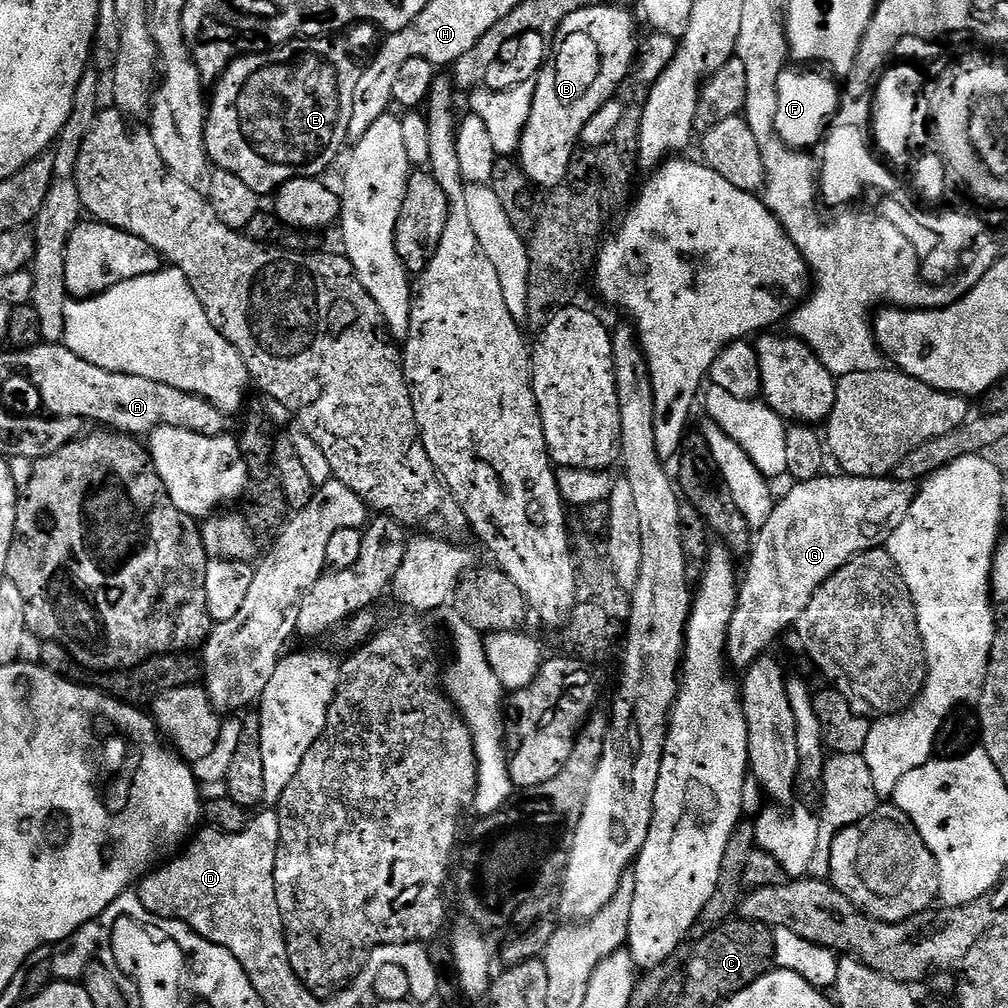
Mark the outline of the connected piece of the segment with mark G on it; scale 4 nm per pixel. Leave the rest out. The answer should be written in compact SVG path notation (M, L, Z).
M821 474L815 476L812 480L801 480L793 483L792 489L785 494L784 497L777 499L772 506L770 518L766 518L766 526L755 529L754 539L750 545L750 555L747 557L748 573L743 573L742 579L738 584L736 593L736 609L730 618L730 626L728 627L728 651L727 659L730 661L733 669L747 669L755 660L761 659L765 655L764 652L784 631L791 629L796 623L796 619L802 614L802 610L806 610L806 606L810 606L810 598L817 592L820 587L834 575L834 573L846 566L846 562L850 562L855 556L862 552L869 552L871 548L877 547L885 539L886 533L893 526L899 524L908 512L908 508L912 505L912 499L916 497L918 488L913 482L902 482L898 479L881 478L879 476L849 476L847 474L835 474L836 476L828 476L829 474Z

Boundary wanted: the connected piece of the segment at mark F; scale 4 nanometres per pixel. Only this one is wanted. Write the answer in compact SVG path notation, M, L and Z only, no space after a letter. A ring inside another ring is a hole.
M793 53L780 64L780 72L774 78L774 110L770 108L770 134L782 154L802 160L802 150L816 148L822 134L830 134L834 129L834 113L837 111L838 84L831 75L823 76L820 72L811 72L809 63ZM833 111L833 114L832 114Z

